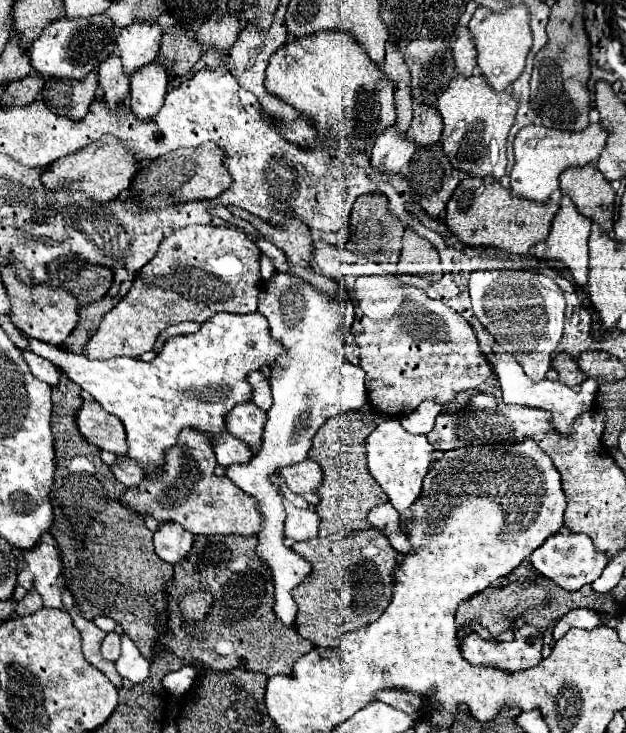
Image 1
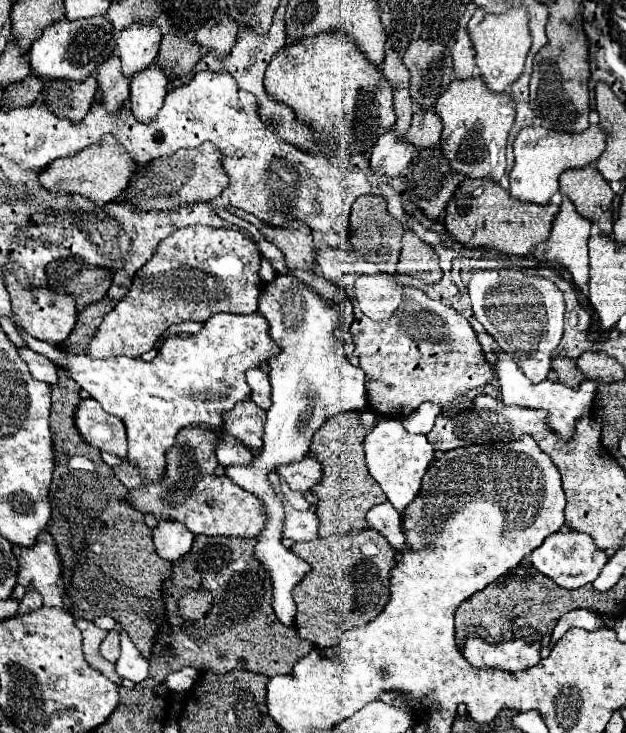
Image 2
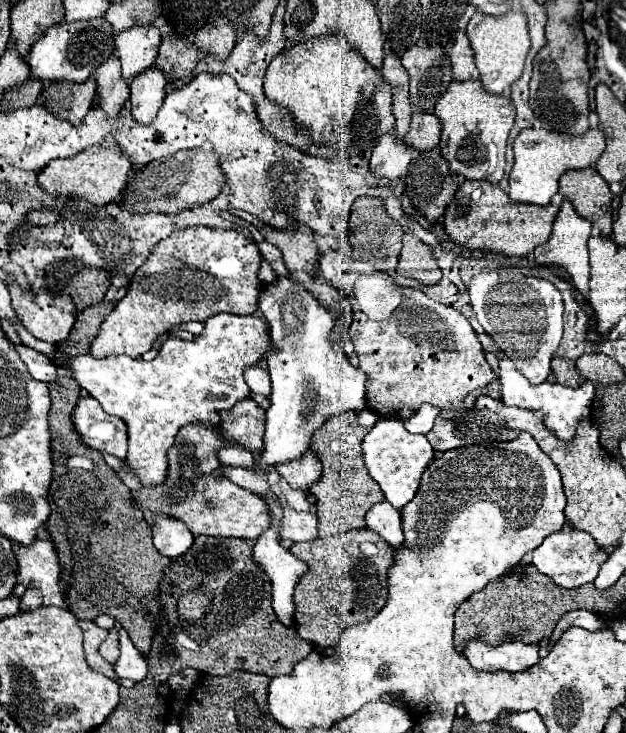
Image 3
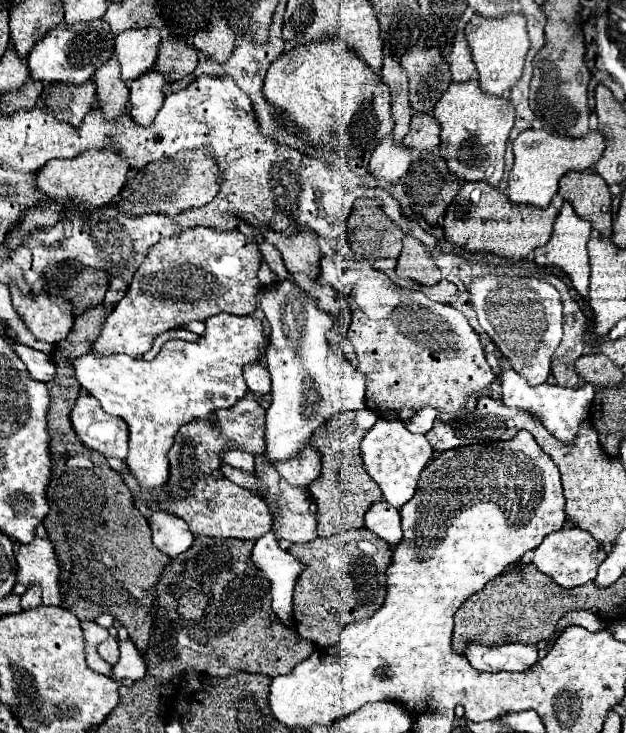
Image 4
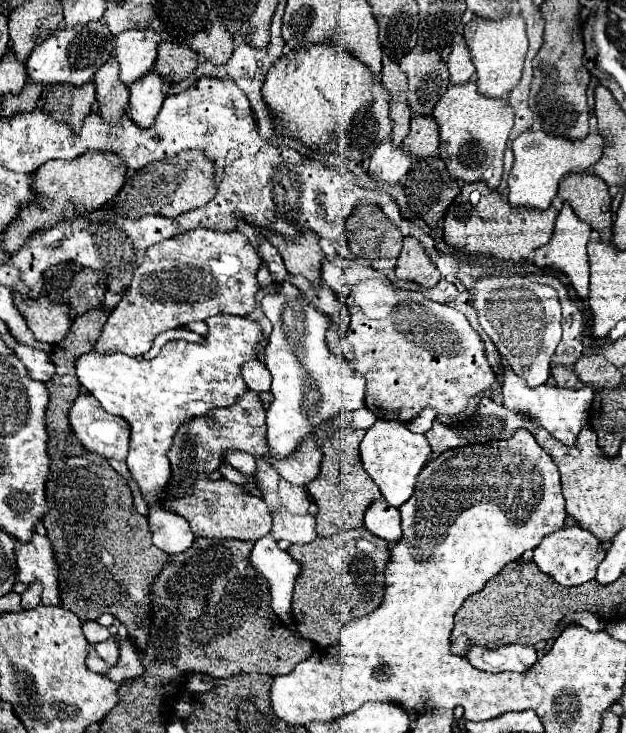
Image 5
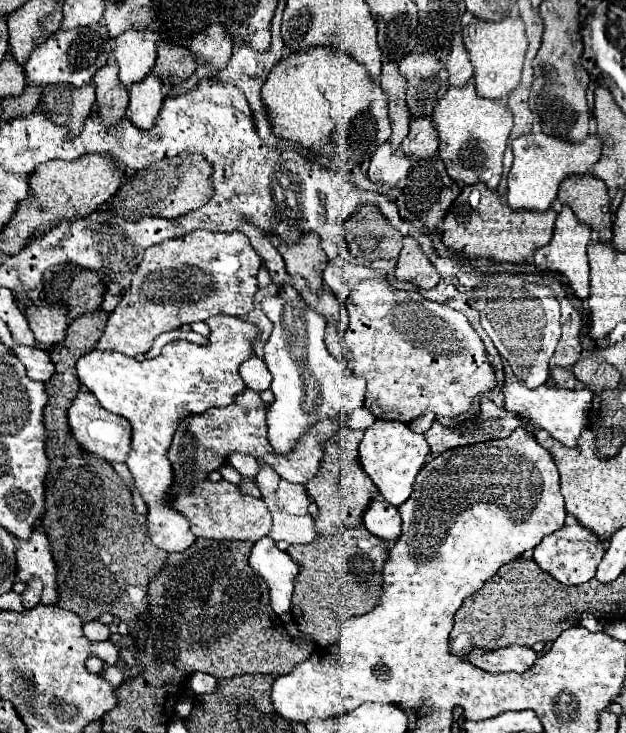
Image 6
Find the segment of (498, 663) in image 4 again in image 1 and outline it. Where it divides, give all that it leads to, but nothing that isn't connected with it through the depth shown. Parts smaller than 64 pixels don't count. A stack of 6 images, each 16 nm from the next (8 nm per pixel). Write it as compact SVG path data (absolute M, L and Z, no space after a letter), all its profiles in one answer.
M532 624L520 626L514 642L488 642L476 632L470 632L460 642L460 650L470 664L516 672L542 662L542 634Z

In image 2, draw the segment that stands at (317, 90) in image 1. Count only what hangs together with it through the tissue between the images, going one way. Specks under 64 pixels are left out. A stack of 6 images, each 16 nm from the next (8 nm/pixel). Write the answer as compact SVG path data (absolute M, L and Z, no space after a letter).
M326 32L320 36L298 40L296 44L280 48L276 56L272 56L268 68L266 68L266 80L264 80L266 92L276 98L278 102L284 102L292 106L300 120L304 120L318 140L330 142L336 140L336 146L326 146L330 154L344 152L350 156L350 162L362 170L368 172L370 166L370 150L376 144L378 136L392 128L394 124L394 108L392 108L392 84L384 80L384 74L378 66L374 66L344 32Z

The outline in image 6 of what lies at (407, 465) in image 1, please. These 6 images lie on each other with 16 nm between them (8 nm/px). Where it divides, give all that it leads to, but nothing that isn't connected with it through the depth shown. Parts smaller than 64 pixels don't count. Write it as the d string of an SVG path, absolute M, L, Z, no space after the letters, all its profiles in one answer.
M376 420L364 434L360 442L360 462L372 482L378 486L380 494L392 506L400 506L412 494L414 478L420 468L426 464L426 456L430 454L430 446L422 434L414 434L404 422L396 420Z

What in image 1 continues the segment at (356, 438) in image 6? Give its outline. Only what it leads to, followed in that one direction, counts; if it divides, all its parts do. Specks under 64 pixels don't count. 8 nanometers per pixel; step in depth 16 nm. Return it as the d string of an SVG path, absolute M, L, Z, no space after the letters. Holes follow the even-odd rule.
M370 402L364 404L360 410L348 410L334 418L330 418L314 436L314 444L308 452L308 458L316 460L322 468L324 480L318 488L320 502L316 506L316 512L320 516L320 528L318 536L348 536L354 530L370 530L372 524L368 522L368 512L380 504L388 502L388 496L380 488L380 484L372 478L366 466L366 448L362 446L366 442L366 436L384 420L390 420L392 416L386 416L378 412ZM372 414L372 424L364 424L364 416Z

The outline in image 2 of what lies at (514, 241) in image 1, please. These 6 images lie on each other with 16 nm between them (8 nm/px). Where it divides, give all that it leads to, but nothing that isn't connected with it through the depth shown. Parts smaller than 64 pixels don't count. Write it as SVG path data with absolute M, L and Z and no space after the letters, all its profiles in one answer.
M464 178L446 206L444 224L448 232L466 248L494 248L506 254L526 256L536 244L550 236L556 212L558 206L552 202L528 204L524 200L512 200L510 192L490 178Z

